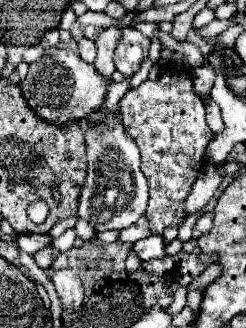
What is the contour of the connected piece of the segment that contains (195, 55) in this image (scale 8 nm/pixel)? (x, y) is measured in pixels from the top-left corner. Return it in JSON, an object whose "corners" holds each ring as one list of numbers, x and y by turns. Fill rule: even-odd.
{"corners":[[159,33,159,37,163,39,163,45,171,47,173,51,183,53,183,55,187,57,187,61,189,61,189,65,191,65,193,69,203,67,203,65,207,65,207,63,209,63,207,55,203,55,203,53,201,53,201,49,199,49,195,43,177,43,177,41,175,41,171,35,167,35,167,33]]}

